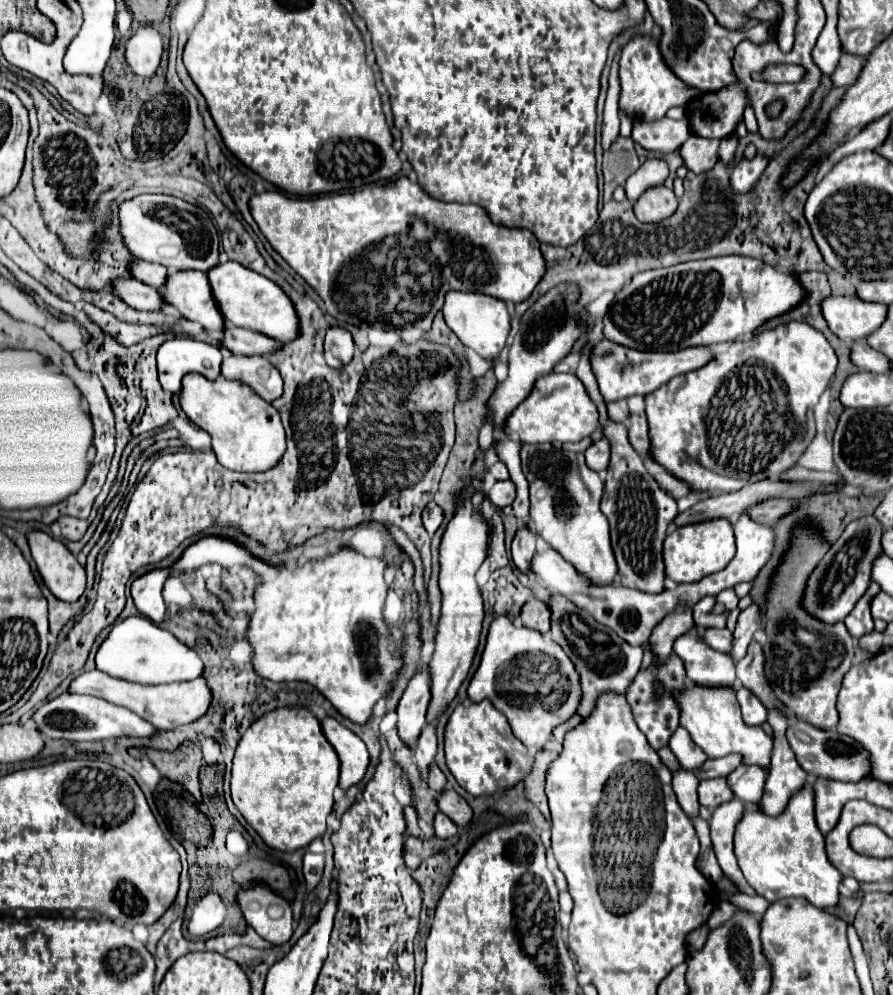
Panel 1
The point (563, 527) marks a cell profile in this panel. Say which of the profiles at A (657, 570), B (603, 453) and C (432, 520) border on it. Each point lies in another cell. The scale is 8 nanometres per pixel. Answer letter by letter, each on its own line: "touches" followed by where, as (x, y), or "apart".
A: touches (608, 530)
B: touches (588, 465)
C: apart

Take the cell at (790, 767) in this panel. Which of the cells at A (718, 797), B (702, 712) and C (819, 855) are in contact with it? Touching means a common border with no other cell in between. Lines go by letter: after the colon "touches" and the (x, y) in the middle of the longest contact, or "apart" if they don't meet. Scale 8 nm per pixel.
A: apart
B: touches (770, 754)
C: touches (785, 806)

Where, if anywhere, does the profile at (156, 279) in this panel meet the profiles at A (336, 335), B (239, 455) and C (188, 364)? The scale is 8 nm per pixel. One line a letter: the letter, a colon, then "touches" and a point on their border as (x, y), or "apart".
A: apart
B: apart
C: apart

